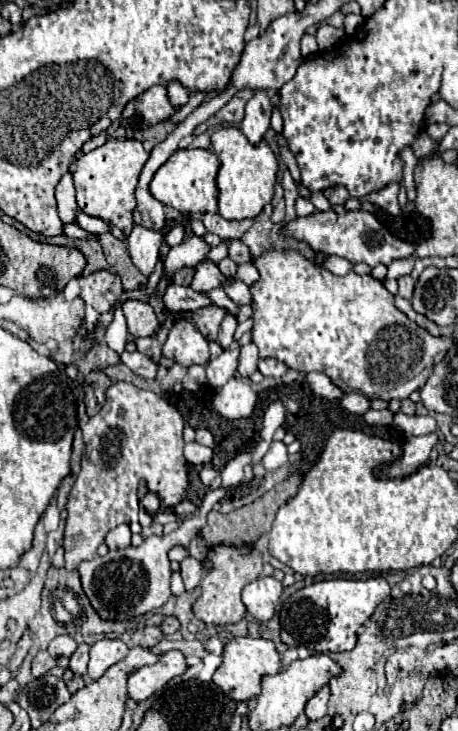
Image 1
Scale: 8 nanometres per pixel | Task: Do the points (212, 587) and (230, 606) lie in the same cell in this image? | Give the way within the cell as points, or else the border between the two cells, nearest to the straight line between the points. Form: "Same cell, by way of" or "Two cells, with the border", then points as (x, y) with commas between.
Same cell, by way of (220, 596)

